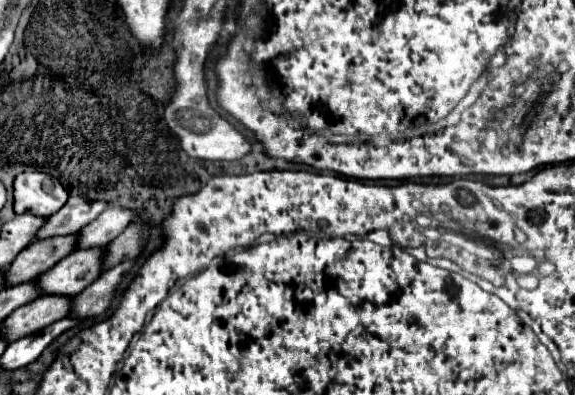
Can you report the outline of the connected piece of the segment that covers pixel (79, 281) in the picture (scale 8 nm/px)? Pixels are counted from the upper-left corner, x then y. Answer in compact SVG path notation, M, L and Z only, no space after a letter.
M103 248L71 252L53 268L43 272L35 284L43 296L75 296L99 278L103 270Z

